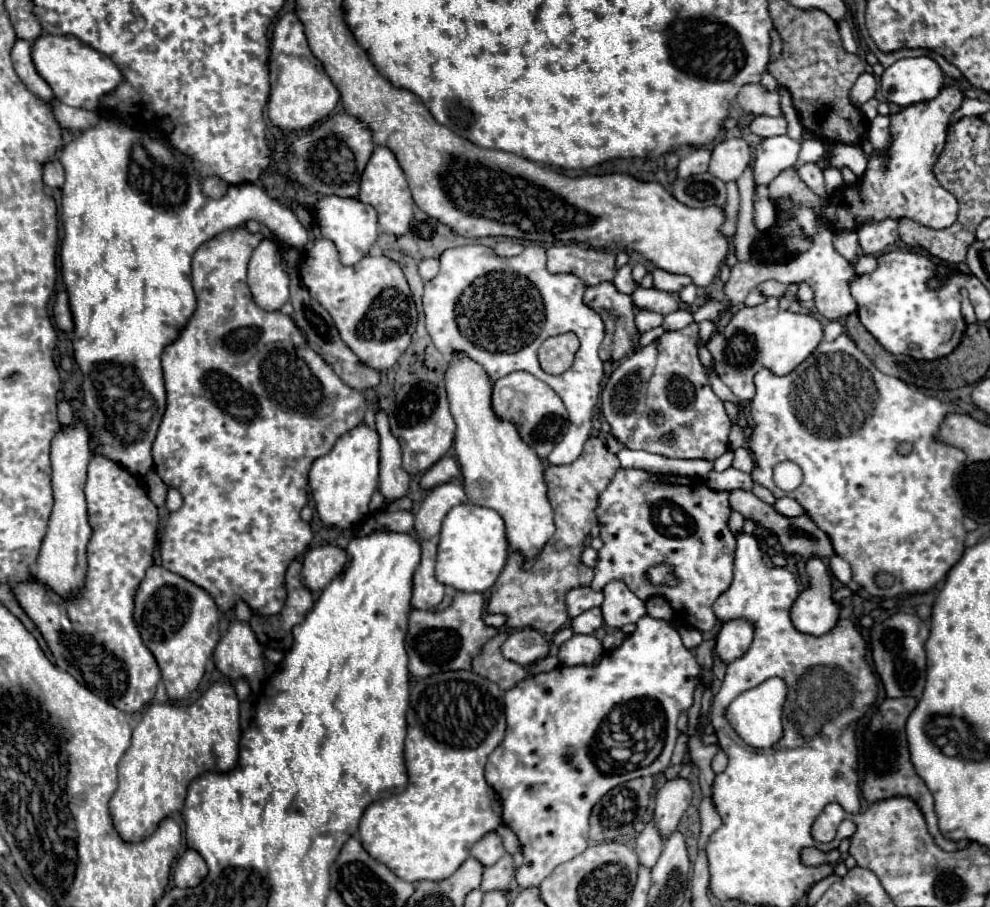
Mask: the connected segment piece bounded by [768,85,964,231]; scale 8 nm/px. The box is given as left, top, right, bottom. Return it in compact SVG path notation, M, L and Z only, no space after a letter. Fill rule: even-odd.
M946 85L940 89L940 93L932 101L920 101L916 105L908 105L892 115L892 149L888 157L880 159L872 155L866 167L866 175L860 183L854 183L852 187L844 187L840 193L836 193L828 205L826 201L820 201L798 177L794 169L782 171L770 185L770 199L778 197L792 197L800 205L812 207L824 223L832 225L836 231L842 229L856 229L858 225L874 219L902 219L910 217L926 227L932 229L944 229L956 221L958 215L958 203L952 193L948 193L940 183L936 181L932 167L938 161L940 153L946 145L946 133L948 125L952 121L952 115L960 109L964 101L962 89L958 85Z

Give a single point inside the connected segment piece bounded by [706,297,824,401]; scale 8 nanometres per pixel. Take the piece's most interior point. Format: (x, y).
(763, 336)

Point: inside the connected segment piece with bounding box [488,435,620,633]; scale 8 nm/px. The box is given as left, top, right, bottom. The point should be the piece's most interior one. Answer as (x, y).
(534, 597)

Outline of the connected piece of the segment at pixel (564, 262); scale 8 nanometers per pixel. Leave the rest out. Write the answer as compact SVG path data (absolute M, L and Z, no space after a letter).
M576 243L546 249L552 273L576 273L586 285L598 285L616 277L616 255L612 251L580 247Z

